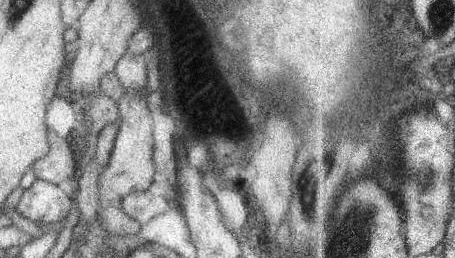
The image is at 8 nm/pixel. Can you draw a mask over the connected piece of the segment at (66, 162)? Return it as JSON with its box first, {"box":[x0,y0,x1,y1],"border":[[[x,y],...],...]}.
{"box":[31,132,74,185],"border":[[[47,132],[47,154],[31,166],[36,179],[57,185],[74,179],[74,157],[66,139],[54,132]]]}

